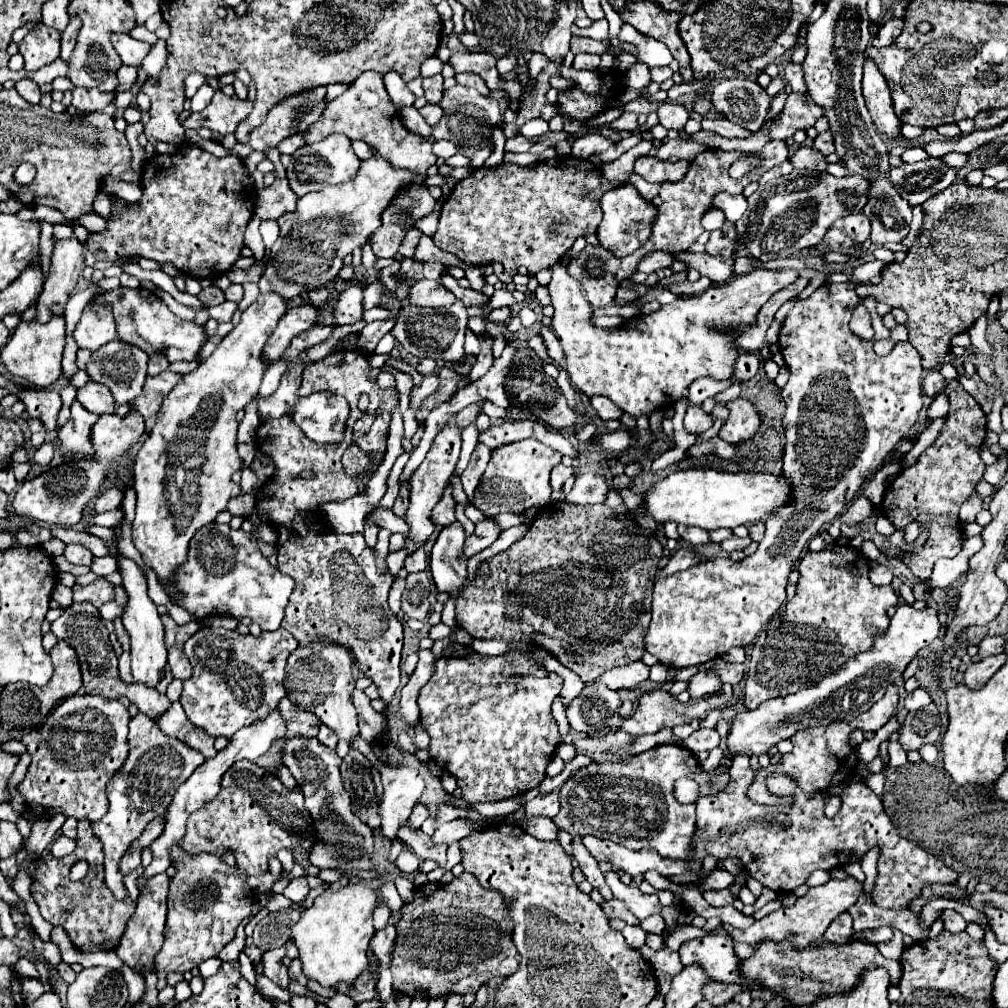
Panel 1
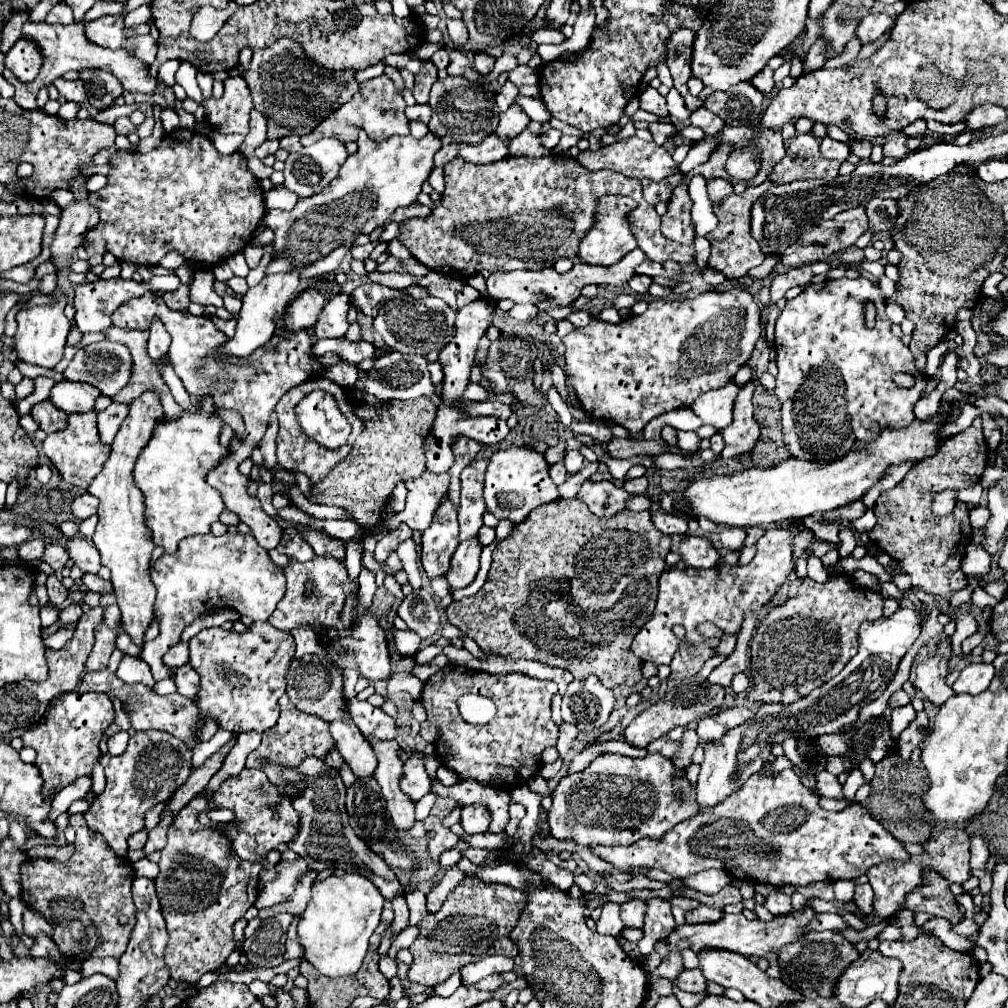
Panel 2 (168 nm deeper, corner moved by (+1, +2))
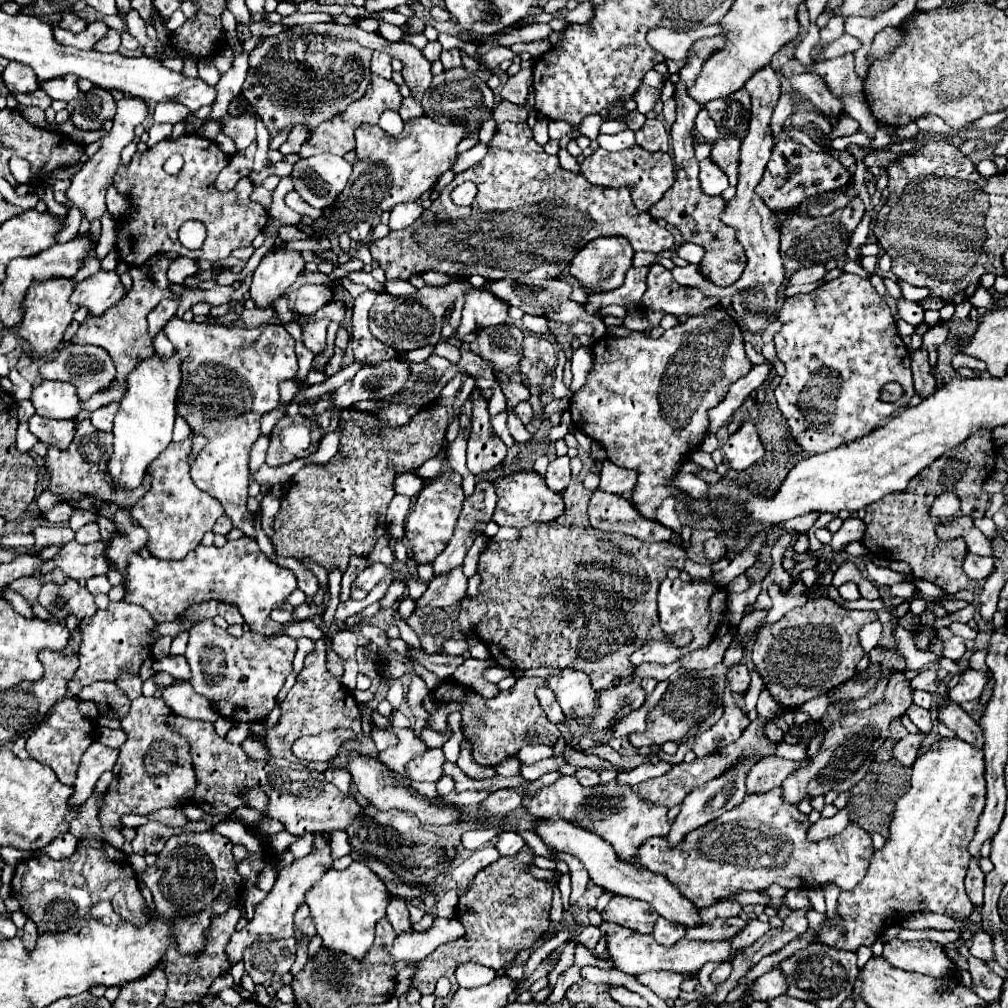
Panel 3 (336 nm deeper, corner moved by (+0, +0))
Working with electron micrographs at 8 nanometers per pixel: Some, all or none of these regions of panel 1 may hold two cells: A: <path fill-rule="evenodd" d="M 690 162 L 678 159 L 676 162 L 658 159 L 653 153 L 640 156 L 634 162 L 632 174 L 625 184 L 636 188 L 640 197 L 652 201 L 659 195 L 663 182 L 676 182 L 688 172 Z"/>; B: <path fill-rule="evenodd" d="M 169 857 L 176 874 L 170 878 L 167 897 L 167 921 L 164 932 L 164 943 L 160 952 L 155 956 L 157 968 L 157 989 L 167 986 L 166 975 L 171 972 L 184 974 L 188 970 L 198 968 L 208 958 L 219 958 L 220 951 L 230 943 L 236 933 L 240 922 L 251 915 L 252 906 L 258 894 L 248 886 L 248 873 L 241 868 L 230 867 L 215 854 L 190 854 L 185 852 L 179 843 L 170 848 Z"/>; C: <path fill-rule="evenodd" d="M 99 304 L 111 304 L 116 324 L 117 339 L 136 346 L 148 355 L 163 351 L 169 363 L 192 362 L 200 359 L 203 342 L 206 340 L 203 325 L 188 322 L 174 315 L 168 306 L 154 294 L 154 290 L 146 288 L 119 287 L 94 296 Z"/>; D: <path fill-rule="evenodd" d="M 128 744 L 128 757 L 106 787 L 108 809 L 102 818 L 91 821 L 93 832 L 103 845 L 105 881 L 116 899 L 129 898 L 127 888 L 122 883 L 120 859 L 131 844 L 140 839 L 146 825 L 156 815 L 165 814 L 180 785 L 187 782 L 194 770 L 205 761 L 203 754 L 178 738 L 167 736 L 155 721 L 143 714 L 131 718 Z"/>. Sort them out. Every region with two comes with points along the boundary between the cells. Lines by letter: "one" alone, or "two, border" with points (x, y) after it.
A: two, border (633, 171), (647, 181), (656, 181), (660, 184)
B: one
C: one
D: one

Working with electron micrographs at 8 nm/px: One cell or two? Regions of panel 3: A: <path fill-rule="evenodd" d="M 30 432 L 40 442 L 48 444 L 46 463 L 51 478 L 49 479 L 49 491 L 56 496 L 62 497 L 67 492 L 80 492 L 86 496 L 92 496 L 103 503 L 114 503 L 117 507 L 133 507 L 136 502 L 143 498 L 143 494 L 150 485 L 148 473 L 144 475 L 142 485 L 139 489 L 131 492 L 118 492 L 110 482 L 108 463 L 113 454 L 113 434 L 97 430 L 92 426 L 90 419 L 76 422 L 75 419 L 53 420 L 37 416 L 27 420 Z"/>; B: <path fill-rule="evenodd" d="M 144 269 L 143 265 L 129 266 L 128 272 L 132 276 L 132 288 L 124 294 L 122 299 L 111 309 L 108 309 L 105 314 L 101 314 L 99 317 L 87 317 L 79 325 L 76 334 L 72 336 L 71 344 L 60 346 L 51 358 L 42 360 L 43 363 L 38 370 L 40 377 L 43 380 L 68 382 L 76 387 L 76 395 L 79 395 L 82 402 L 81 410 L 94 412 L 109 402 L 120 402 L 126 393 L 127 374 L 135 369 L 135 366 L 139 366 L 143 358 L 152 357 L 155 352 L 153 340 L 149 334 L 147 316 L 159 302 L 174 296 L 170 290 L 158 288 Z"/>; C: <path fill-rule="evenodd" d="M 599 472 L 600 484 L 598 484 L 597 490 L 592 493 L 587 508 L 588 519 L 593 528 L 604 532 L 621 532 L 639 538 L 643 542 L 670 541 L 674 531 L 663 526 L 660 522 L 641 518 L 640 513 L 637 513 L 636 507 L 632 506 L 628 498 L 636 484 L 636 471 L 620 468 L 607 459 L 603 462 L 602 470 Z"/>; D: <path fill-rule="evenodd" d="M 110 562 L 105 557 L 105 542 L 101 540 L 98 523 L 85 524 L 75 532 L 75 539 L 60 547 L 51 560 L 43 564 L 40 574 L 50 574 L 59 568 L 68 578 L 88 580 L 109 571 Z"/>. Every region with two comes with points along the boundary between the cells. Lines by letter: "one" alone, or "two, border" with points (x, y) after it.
A: two, border (76, 422), (73, 437), (66, 448), (60, 449), (54, 445), (50, 447)
B: two, border (72, 343), (102, 347), (110, 356), (115, 369), (114, 379), (105, 388), (82, 402)
C: two, border (597, 490), (608, 491), (627, 497)
D: two, border (74, 539), (79, 543), (100, 540)

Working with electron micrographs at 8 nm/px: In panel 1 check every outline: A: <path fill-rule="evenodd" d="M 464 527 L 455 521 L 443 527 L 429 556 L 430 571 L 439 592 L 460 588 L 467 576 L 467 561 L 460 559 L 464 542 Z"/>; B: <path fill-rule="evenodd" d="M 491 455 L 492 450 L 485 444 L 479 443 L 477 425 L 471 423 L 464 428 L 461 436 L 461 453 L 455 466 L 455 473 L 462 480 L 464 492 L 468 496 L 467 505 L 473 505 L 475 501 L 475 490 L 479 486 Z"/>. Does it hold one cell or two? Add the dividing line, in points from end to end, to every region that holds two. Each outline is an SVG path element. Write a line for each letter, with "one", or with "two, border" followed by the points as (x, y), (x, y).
A: one
B: two, border (478, 442), (469, 457), (467, 465), (459, 476)

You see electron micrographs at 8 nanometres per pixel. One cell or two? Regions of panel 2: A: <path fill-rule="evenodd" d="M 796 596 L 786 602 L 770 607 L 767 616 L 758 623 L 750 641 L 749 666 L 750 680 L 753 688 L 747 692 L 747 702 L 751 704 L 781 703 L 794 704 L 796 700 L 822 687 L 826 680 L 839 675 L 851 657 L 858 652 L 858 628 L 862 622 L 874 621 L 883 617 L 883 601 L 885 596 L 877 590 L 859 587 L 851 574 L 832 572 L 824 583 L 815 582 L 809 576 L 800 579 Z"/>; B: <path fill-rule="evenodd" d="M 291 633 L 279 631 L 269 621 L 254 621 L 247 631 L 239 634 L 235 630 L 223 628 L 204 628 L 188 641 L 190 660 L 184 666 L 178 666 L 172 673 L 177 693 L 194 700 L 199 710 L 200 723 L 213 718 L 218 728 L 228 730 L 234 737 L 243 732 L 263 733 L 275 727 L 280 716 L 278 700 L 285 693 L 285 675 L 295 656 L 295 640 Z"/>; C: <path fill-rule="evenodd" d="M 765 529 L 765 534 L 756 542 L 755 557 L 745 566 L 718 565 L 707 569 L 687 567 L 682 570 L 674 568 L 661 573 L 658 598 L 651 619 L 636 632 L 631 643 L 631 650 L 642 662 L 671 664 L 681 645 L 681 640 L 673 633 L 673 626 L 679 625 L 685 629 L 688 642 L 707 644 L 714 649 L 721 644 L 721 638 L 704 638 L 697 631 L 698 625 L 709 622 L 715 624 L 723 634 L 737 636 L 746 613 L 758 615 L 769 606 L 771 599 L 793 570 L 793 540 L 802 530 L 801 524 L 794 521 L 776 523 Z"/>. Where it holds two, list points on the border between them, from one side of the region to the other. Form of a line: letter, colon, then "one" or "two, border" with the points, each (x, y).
A: one
B: two, border (188, 663), (199, 676), (198, 690), (194, 699)
C: one

